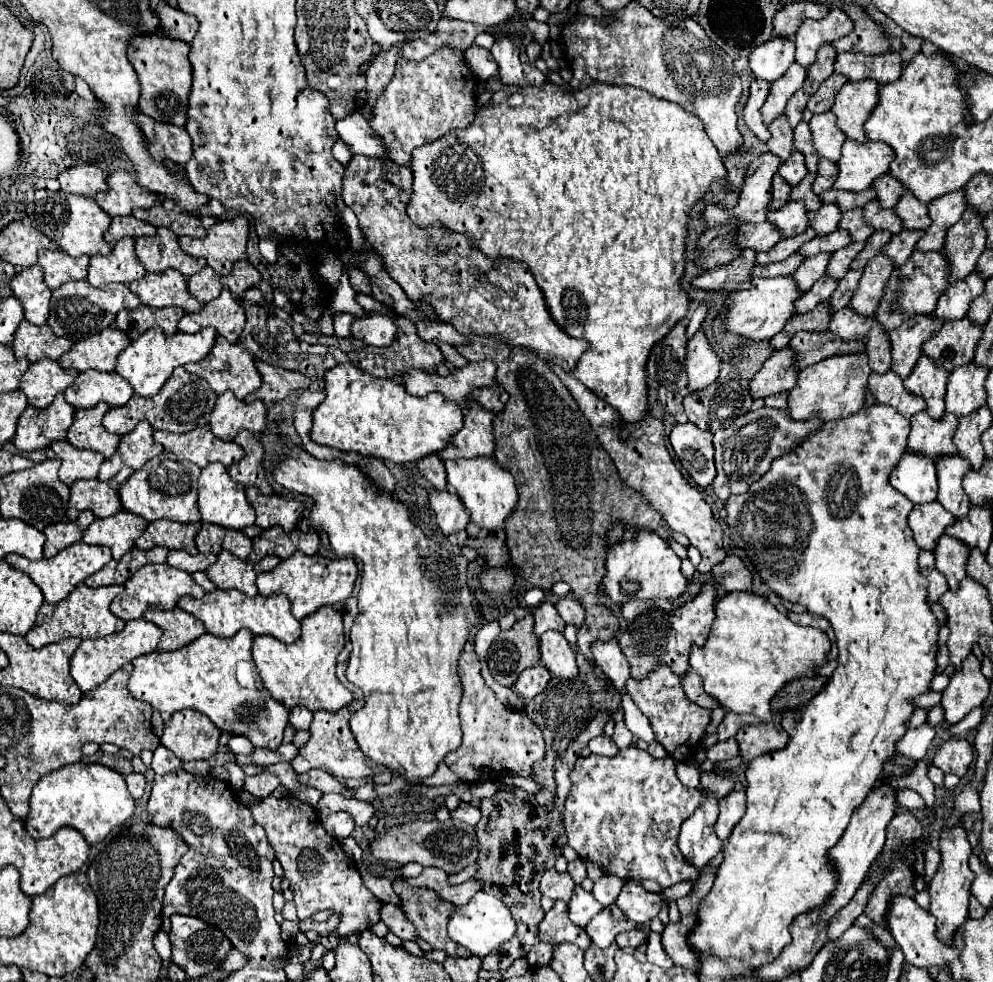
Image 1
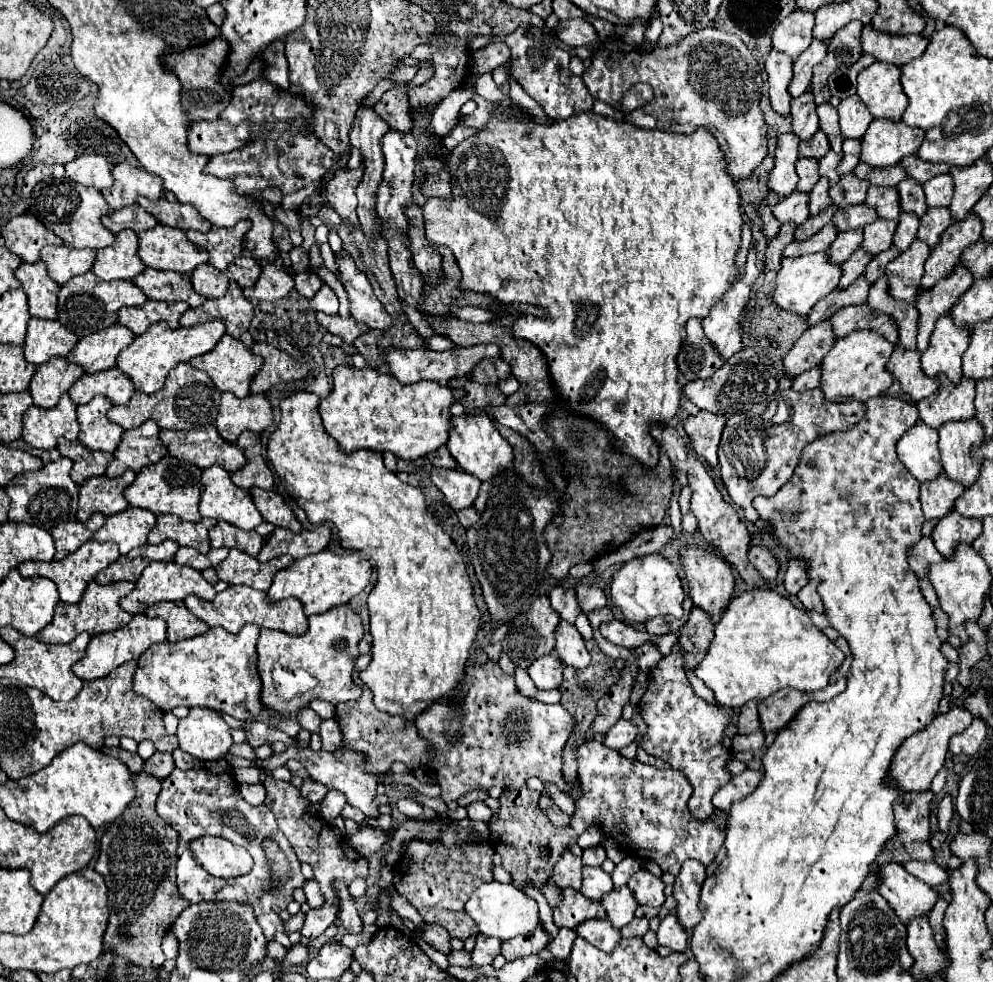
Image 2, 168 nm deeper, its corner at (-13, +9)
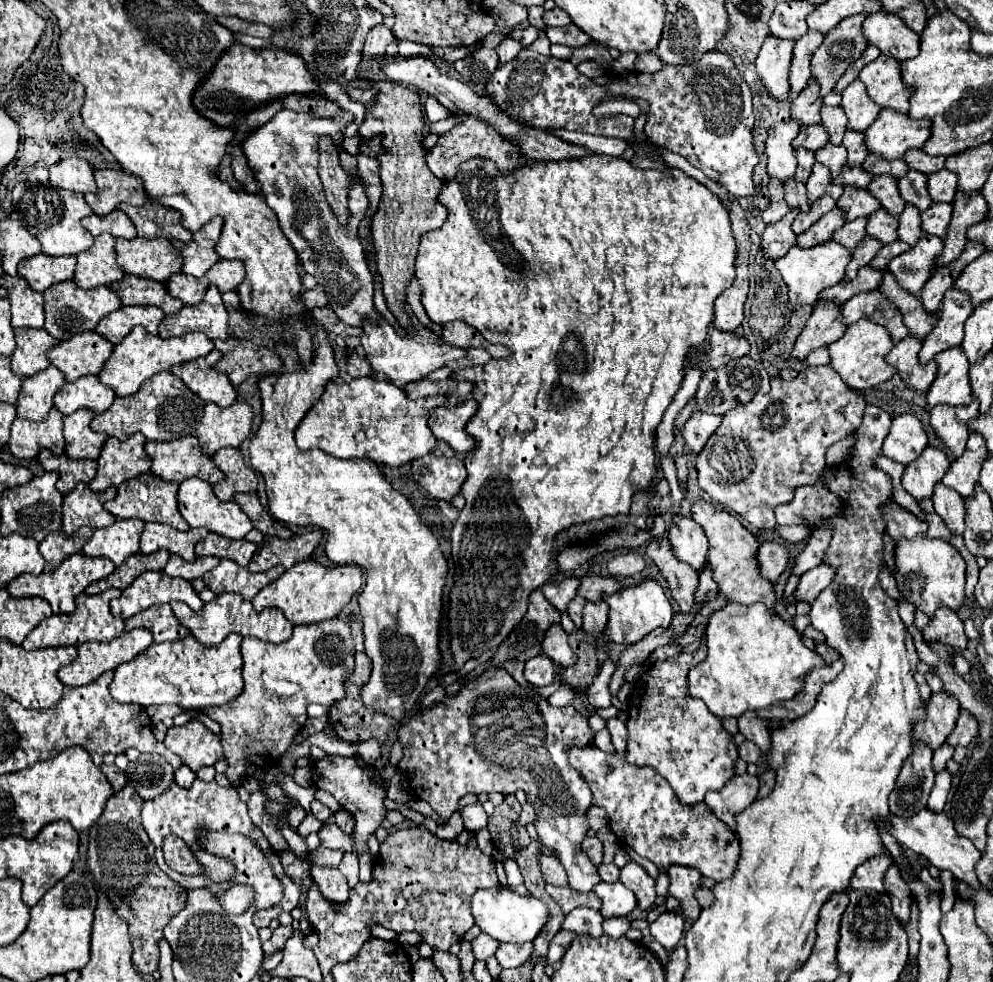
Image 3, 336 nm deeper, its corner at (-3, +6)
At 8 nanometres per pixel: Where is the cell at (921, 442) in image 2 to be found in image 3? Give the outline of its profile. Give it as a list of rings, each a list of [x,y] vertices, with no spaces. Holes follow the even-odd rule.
[[[898,415],[892,421],[890,433],[884,439],[882,451],[888,459],[898,461],[902,465],[910,465],[916,461],[928,445],[928,437],[922,429],[922,423],[914,415]]]

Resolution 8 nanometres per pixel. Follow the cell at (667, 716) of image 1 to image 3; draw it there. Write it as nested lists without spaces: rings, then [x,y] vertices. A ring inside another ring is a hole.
[[[680,653],[678,657],[656,661],[638,681],[632,691],[632,703],[628,707],[628,747],[626,747],[626,761],[634,767],[652,767],[656,769],[676,791],[678,801],[682,805],[694,807],[704,799],[708,791],[720,789],[732,775],[734,775],[734,761],[738,759],[736,743],[732,735],[722,727],[722,719],[708,713],[704,701],[692,697],[688,693],[686,675],[694,665],[690,653]]]

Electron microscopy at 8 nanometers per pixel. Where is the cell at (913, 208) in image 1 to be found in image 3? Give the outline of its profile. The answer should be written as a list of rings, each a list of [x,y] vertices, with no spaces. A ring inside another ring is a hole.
[[[942,169],[940,173],[932,173],[928,175],[928,193],[930,199],[934,203],[942,203],[942,201],[952,201],[956,195],[956,175],[948,173],[946,169]]]

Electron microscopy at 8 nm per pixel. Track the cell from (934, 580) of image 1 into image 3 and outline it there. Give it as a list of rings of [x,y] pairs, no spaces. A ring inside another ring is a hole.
[[[900,505],[896,509],[888,509],[888,535],[892,537],[894,545],[898,545],[900,539],[914,539],[926,529],[926,523],[918,521],[912,513],[904,513]]]

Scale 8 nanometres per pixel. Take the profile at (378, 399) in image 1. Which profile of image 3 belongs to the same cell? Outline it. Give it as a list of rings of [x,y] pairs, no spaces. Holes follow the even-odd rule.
[[[372,377],[352,379],[350,383],[328,381],[318,403],[300,421],[296,445],[304,451],[320,449],[340,459],[366,457],[374,463],[400,467],[416,457],[428,455],[436,447],[436,437],[428,429],[428,413],[430,409],[444,405],[446,397],[426,397],[420,401],[420,413],[412,415],[408,407],[414,407],[414,401],[408,399],[402,387],[396,387],[390,381]]]

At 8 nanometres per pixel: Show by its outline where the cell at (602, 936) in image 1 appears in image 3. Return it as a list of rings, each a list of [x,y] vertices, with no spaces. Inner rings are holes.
[[[620,881],[616,883],[600,883],[596,885],[594,893],[602,901],[602,915],[604,919],[610,917],[624,917],[636,907],[636,897],[632,897],[632,891],[624,887]]]

